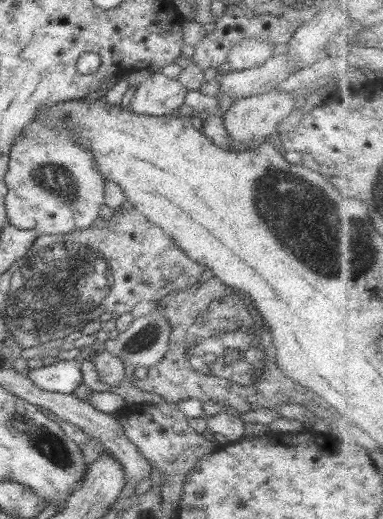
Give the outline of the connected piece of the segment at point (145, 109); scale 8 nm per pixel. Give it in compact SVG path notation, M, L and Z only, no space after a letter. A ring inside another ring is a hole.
M151 72L139 85L129 101L131 112L141 116L175 116L188 89L178 79L168 78L159 72Z

